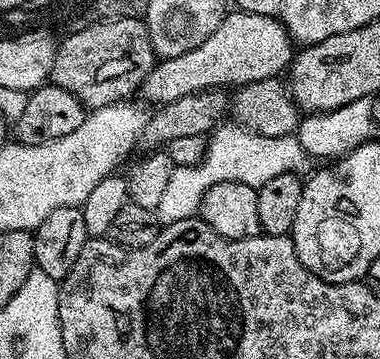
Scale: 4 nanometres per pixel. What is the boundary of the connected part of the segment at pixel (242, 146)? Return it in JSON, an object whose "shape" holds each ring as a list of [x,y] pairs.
{"shape":[[[221,124],[212,131],[207,139],[207,146],[204,152],[204,158],[195,166],[176,166],[173,169],[170,180],[162,195],[162,200],[158,200],[154,211],[159,225],[161,227],[174,224],[178,220],[186,220],[187,218],[197,217],[200,209],[200,201],[206,196],[206,192],[214,184],[219,182],[237,182],[238,184],[246,184],[247,186],[259,187],[266,184],[266,180],[274,180],[274,176],[279,174],[295,174],[303,171],[303,166],[310,162],[310,157],[303,150],[302,144],[295,136],[284,138],[271,138],[270,136],[260,135],[255,129],[248,129],[239,124]]]}

